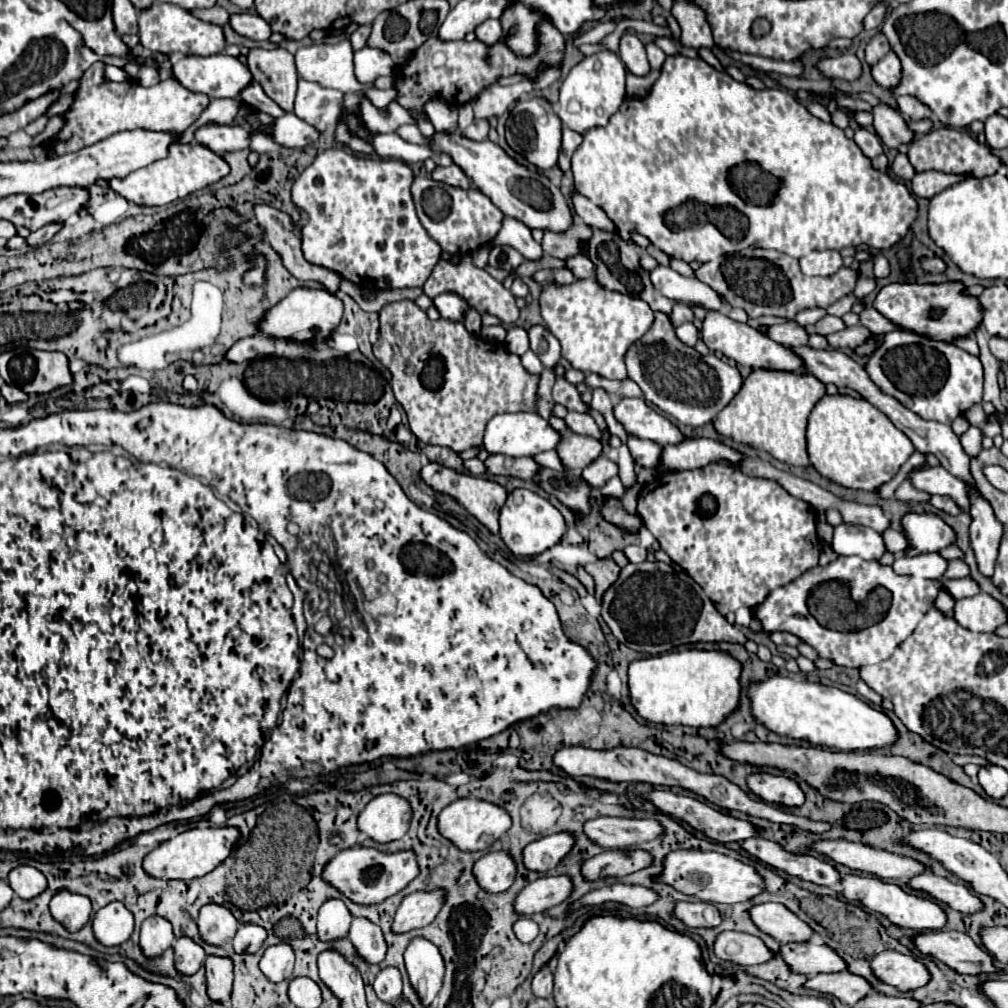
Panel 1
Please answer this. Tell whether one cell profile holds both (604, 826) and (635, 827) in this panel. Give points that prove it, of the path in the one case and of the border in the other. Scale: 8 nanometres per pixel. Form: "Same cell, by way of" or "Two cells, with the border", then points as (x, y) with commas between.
Same cell, by way of (620, 825)

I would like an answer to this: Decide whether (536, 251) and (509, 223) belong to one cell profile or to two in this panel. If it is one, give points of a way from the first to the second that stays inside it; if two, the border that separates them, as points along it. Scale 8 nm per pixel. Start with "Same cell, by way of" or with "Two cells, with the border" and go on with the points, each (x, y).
Same cell, by way of (525, 250)

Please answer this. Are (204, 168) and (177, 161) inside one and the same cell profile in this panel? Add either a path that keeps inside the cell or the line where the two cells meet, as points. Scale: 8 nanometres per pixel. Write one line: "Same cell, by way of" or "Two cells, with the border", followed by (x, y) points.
Same cell, by way of (191, 163)

